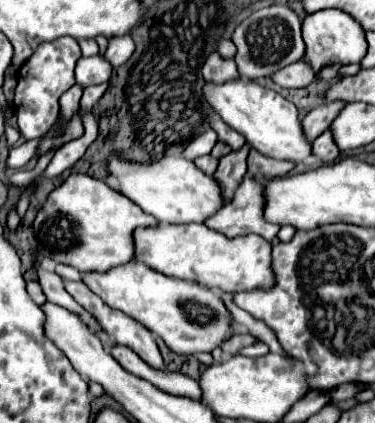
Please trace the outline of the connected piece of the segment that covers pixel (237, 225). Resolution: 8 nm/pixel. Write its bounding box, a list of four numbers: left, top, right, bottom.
[205,178,279,240]

